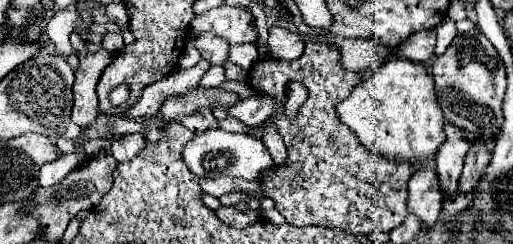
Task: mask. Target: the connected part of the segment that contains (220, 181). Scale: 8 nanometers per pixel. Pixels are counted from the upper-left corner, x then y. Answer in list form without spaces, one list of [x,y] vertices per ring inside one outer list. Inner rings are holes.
[[[218,177],[218,179],[200,179],[200,187],[204,193],[210,193],[214,197],[222,197],[226,193],[234,191],[256,191],[258,183],[246,183],[246,179],[230,179],[230,177]]]

